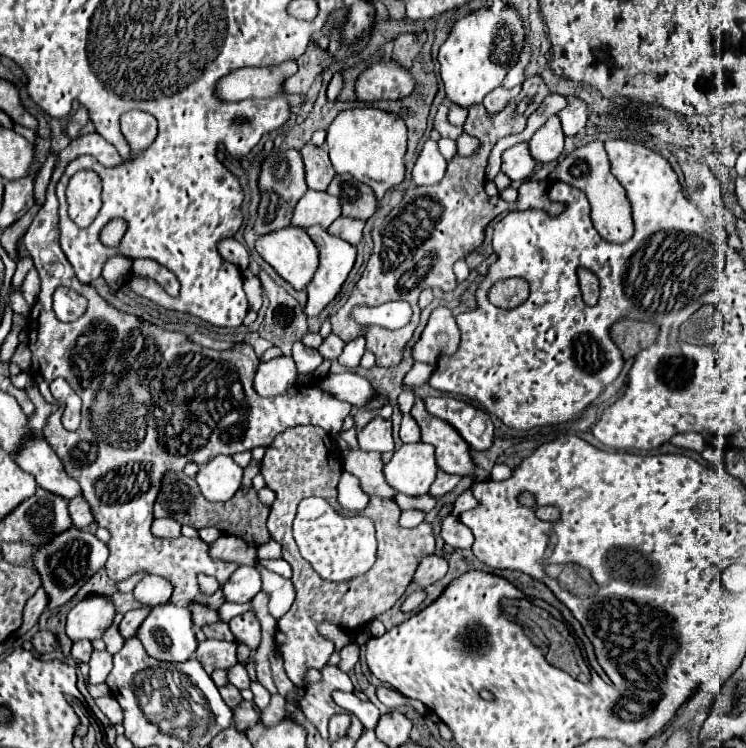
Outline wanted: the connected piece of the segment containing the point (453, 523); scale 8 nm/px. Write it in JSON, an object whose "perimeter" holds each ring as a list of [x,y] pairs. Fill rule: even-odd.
{"perimeter":[[[453,516],[445,518],[441,536],[453,548],[471,548],[473,544],[473,532],[459,518],[453,518]]]}

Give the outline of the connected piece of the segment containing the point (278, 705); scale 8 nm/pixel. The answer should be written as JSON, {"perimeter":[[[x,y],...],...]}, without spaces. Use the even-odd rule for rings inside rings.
{"perimeter":[[[281,694],[271,696],[271,704],[261,712],[261,720],[265,726],[273,726],[285,718],[285,698]]]}

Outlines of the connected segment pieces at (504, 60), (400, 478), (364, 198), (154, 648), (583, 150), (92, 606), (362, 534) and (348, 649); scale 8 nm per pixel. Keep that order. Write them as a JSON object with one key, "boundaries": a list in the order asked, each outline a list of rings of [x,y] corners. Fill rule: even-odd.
{"boundaries":[[[[479,8],[469,16],[457,20],[449,38],[439,50],[441,78],[445,84],[447,100],[461,108],[481,104],[493,88],[501,86],[505,74],[517,62],[523,44],[525,24],[521,16],[511,8],[503,8],[499,14],[491,12],[491,8]]],[[[425,442],[403,444],[395,450],[389,464],[385,464],[387,484],[409,496],[423,496],[429,492],[437,476],[437,464],[433,462],[433,446]]],[[[337,174],[329,184],[329,194],[337,196],[343,208],[343,216],[369,220],[377,210],[377,198],[373,190],[357,182],[351,174]]],[[[171,602],[151,608],[151,614],[141,624],[137,638],[143,642],[143,646],[151,658],[163,660],[163,662],[187,662],[193,656],[193,652],[197,650],[197,638],[193,632],[191,610],[185,606],[175,606]]],[[[595,140],[595,142],[589,142],[585,146],[575,148],[571,154],[567,154],[567,158],[561,164],[557,164],[557,168],[553,170],[551,176],[557,178],[557,180],[561,180],[561,182],[567,182],[571,186],[581,188],[587,194],[589,204],[591,204],[593,226],[601,234],[603,240],[621,244],[621,242],[627,242],[627,238],[633,236],[631,206],[629,206],[629,200],[625,196],[623,186],[611,174],[611,164],[609,164],[609,158],[605,154],[603,142]]],[[[91,596],[79,602],[67,616],[67,636],[75,640],[97,640],[113,624],[115,606],[111,598]]],[[[305,498],[299,504],[297,518],[293,522],[293,534],[301,556],[311,562],[321,578],[329,582],[351,580],[365,574],[375,562],[375,526],[371,518],[361,514],[343,516],[335,512],[325,498]]],[[[351,642],[351,644],[347,644],[347,646],[341,650],[341,664],[339,664],[339,668],[341,668],[343,672],[349,672],[349,670],[353,670],[353,666],[357,664],[357,660],[359,660],[359,646],[357,646],[355,642]]]]}

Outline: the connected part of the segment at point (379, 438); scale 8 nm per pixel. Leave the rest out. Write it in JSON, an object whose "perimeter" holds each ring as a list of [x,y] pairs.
{"perimeter":[[[375,416],[363,430],[357,432],[359,448],[365,452],[387,452],[393,450],[391,420]]]}

